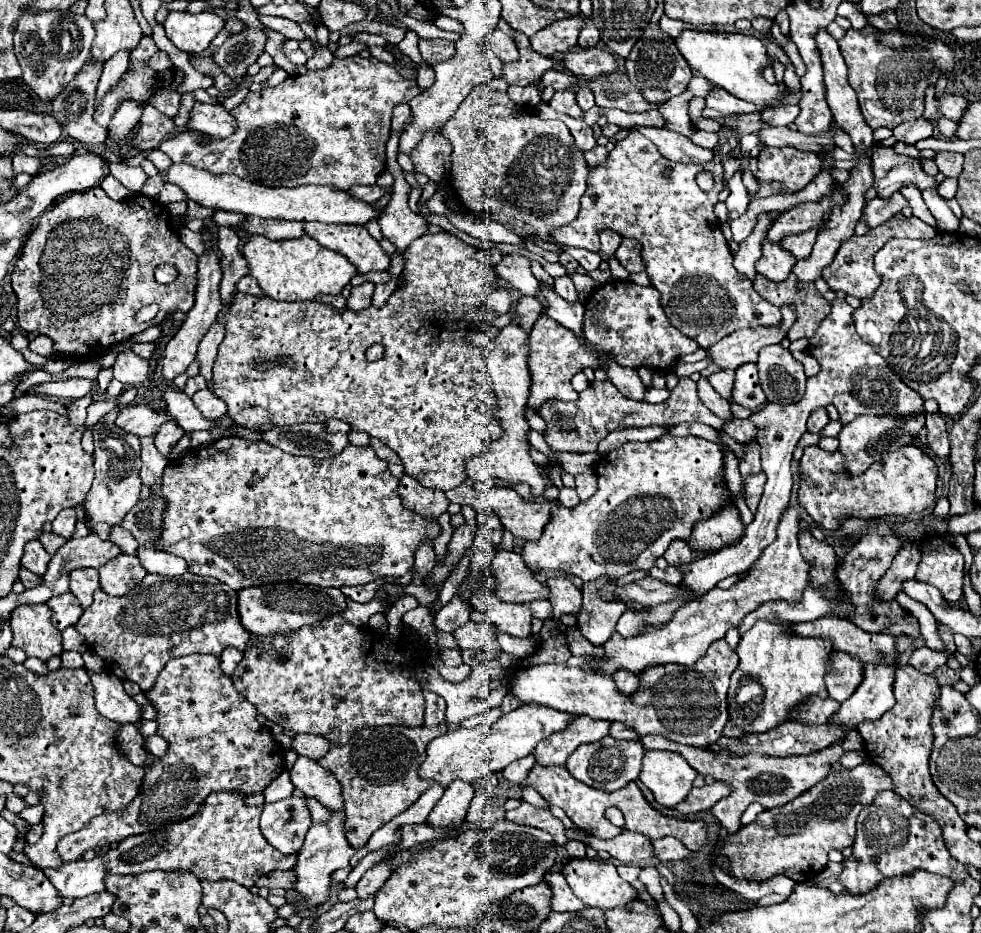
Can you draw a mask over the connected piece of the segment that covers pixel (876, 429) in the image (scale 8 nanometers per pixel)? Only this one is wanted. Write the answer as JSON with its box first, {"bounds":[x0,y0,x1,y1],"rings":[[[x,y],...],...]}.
{"bounds":[838,417,924,475],"rings":[[[860,417],[848,425],[842,427],[840,435],[838,435],[838,451],[844,455],[844,471],[846,475],[862,475],[882,453],[886,451],[896,451],[902,445],[912,443],[912,435],[918,435],[920,429],[924,427],[924,419],[908,419],[908,423],[900,423],[900,419],[892,419],[892,417]]]}

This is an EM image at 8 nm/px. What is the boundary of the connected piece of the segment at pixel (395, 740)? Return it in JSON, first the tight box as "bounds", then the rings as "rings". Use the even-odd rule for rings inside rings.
{"bounds":[320,723,446,849],"rings":[[[442,723],[440,727],[370,727],[364,731],[358,731],[348,745],[344,747],[330,747],[330,751],[320,759],[320,765],[324,769],[328,769],[330,773],[334,773],[334,777],[340,781],[342,785],[342,795],[344,795],[344,835],[346,841],[350,843],[350,847],[360,849],[368,843],[370,835],[380,829],[382,825],[386,825],[390,819],[394,819],[396,815],[400,815],[402,811],[406,811],[424,791],[430,789],[432,783],[422,781],[418,777],[418,767],[426,757],[426,745],[442,735],[446,731],[446,723]]]}

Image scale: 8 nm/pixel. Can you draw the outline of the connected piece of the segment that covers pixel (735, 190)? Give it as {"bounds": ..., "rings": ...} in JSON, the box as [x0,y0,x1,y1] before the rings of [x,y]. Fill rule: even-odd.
{"bounds":[724,169,750,223],"rings":[[[738,169],[738,171],[730,177],[728,187],[730,187],[730,197],[728,197],[724,203],[726,203],[728,213],[730,213],[730,219],[728,219],[728,223],[730,223],[734,217],[742,215],[742,213],[746,211],[748,203],[750,203],[750,201],[748,201],[748,191],[744,189],[744,183],[742,183],[742,169]]]}

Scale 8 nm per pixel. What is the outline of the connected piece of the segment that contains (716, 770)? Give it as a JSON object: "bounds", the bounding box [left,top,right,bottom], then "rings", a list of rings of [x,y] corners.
{"bounds":[642,735,842,833],"rings":[[[644,735],[642,745],[650,751],[654,749],[664,749],[664,751],[676,751],[680,753],[690,767],[694,767],[694,771],[698,771],[700,775],[710,775],[716,781],[722,781],[726,785],[730,785],[730,793],[728,797],[720,799],[714,807],[712,813],[714,817],[728,829],[728,833],[740,829],[740,813],[744,813],[744,809],[750,803],[762,803],[766,809],[774,809],[774,807],[782,807],[786,803],[790,803],[792,799],[796,799],[798,795],[802,795],[804,791],[808,791],[810,787],[814,787],[818,781],[822,781],[828,771],[832,769],[830,763],[838,761],[842,757],[842,747],[836,743],[832,747],[826,747],[824,751],[812,753],[812,755],[800,755],[800,757],[768,757],[768,755],[730,755],[726,751],[706,751],[706,749],[698,749],[698,747],[690,747],[690,745],[680,745],[680,743],[672,743],[670,739],[664,739],[662,735]]]}

